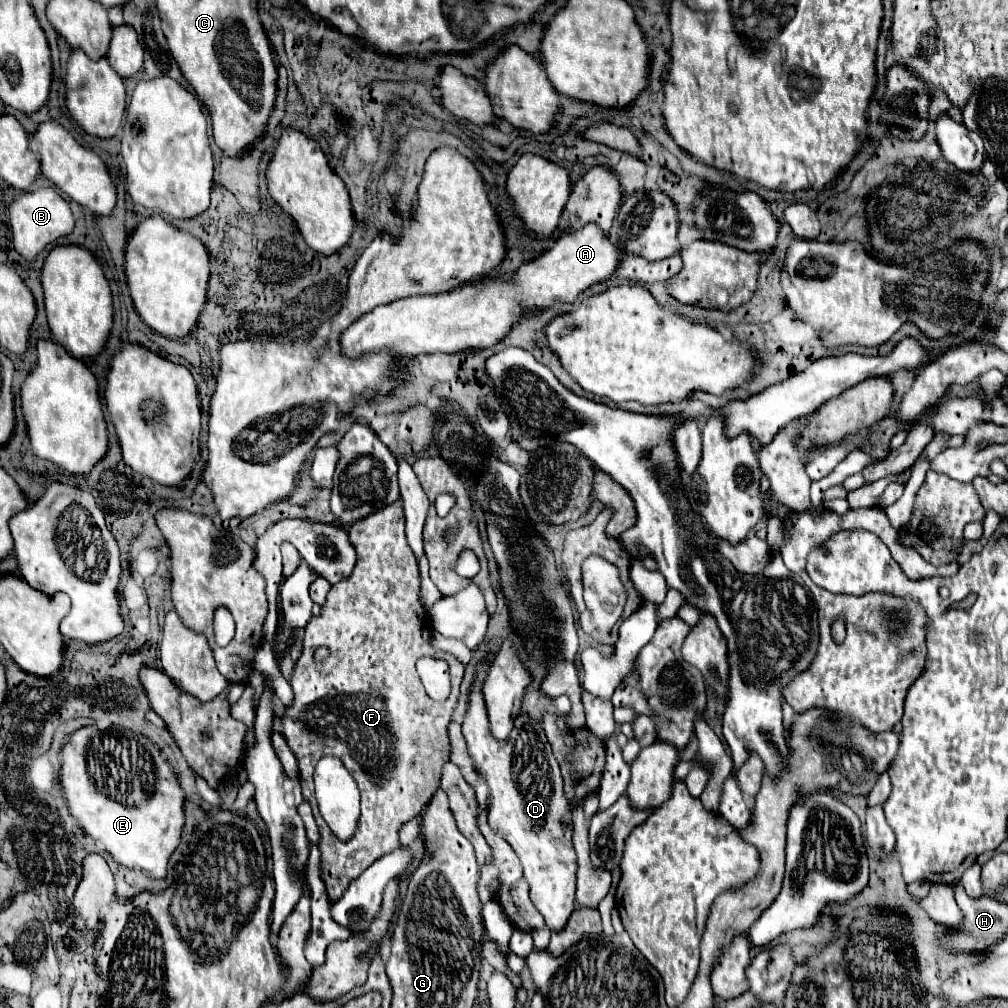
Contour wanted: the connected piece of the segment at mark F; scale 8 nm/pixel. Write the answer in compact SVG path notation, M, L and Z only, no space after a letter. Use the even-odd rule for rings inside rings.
M395 501L363 521L357 521L347 529L349 541L357 551L357 563L351 575L345 581L339 581L331 587L327 603L321 609L319 617L313 617L305 627L303 653L293 669L291 687L295 693L293 707L287 709L287 719L283 719L285 739L299 761L299 781L303 789L303 799L313 807L313 817L321 831L321 869L323 881L327 885L329 899L339 899L347 885L371 863L383 855L401 847L397 831L403 823L421 815L433 793L439 789L441 769L449 761L451 743L447 727L451 723L453 709L460 696L460 686L464 677L464 665L449 653L443 657L450 667L451 690L445 701L433 701L425 695L423 685L411 685L411 677L419 677L415 663L421 655L431 655L431 623L429 615L421 603L419 595L419 567L417 559L405 539L405 517L403 501ZM319 647L329 649L325 661L315 659ZM321 755L335 755L347 763L347 771L355 777L355 783L361 791L361 825L359 835L353 841L339 841L323 817L319 815L315 791L313 791L313 769ZM371 771L385 773L385 777L375 783L369 775Z

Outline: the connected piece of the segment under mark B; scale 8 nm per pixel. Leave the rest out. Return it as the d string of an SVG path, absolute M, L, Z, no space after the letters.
M37 189L33 193L23 193L17 201L13 201L9 211L11 211L11 231L15 251L29 263L33 263L49 243L69 235L75 227L69 203L61 199L53 189Z

